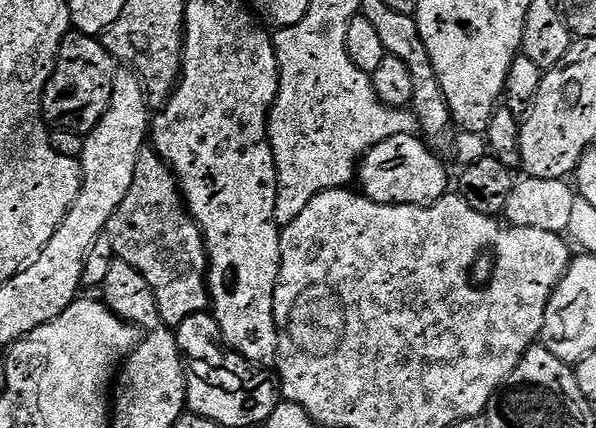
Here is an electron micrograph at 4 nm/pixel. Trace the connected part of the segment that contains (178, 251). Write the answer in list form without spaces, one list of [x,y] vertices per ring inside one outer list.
[[[145,147],[138,155],[134,183],[130,183],[126,199],[122,199],[118,211],[108,220],[106,232],[110,243],[114,243],[117,258],[130,263],[130,267],[150,283],[163,324],[178,326],[190,319],[190,315],[198,315],[209,308],[204,233],[184,203],[175,173],[155,149]]]

